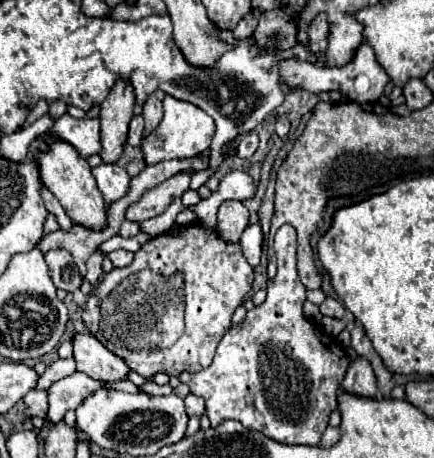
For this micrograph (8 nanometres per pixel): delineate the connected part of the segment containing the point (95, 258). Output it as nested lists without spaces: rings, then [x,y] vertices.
[[[96,252],[96,254],[92,254],[90,260],[88,260],[88,272],[86,272],[84,278],[86,278],[92,286],[96,286],[98,280],[100,280],[100,276],[102,276],[102,252]]]

